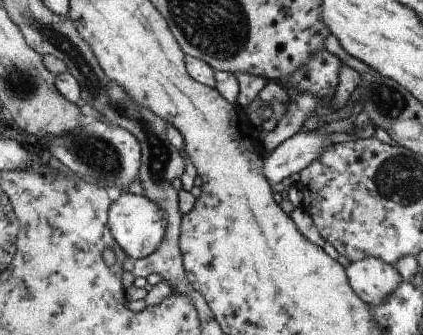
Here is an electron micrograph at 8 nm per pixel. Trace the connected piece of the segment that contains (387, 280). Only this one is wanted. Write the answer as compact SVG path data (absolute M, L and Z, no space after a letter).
M375 257L352 262L345 272L354 293L371 307L381 304L403 280L395 266Z

